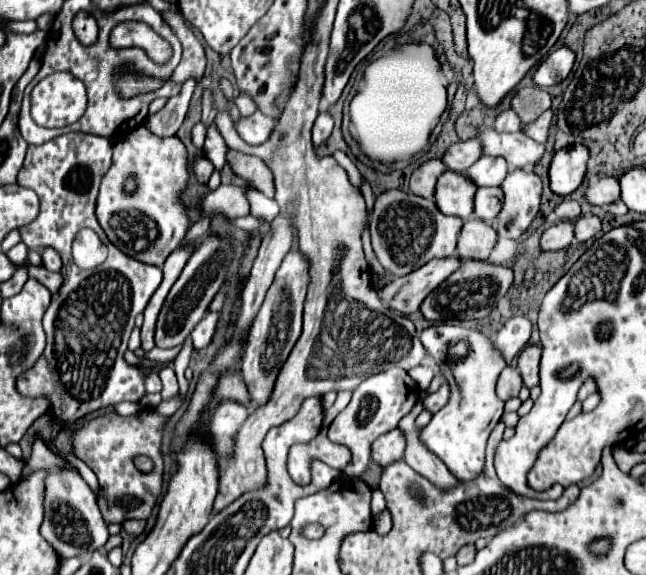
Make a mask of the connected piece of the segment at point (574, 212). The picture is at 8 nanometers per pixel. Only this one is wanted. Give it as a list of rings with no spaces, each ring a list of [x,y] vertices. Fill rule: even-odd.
[[[562,201],[558,207],[556,207],[556,211],[554,211],[556,215],[558,215],[558,219],[568,219],[568,221],[572,221],[572,219],[576,219],[580,213],[582,213],[582,209],[580,209],[580,205],[576,203],[576,201]]]

